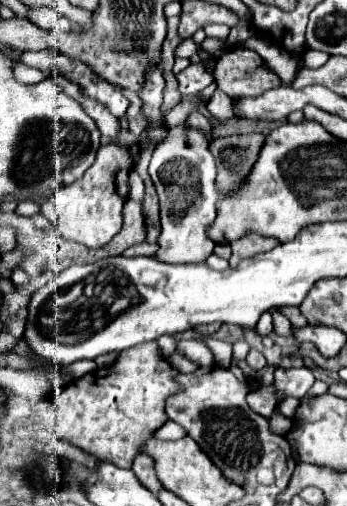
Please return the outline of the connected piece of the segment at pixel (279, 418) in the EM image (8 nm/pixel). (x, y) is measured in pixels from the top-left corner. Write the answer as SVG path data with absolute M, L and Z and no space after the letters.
M276 407L270 417L270 430L273 433L283 435L285 432L287 433L292 427L292 420L281 415Z

